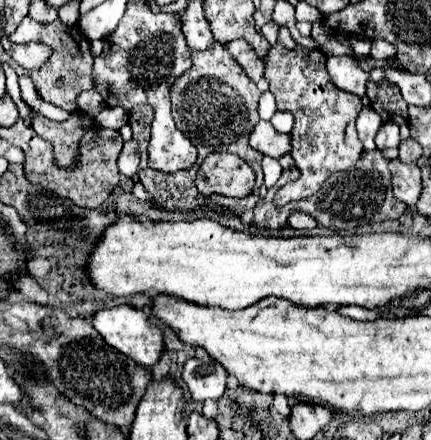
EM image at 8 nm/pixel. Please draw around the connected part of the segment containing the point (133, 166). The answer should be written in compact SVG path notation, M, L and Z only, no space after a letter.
M129 140L123 144L123 150L119 154L119 172L125 174L125 176L135 176L137 174L137 168L139 168L139 162L141 162L141 156L139 156L139 146L135 140Z

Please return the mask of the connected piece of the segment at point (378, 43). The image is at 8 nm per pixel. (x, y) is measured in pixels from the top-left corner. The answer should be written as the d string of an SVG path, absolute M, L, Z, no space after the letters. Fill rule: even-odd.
M375 40L371 44L371 58L387 60L387 58L393 58L393 56L395 56L395 46L393 44L387 44L385 40Z

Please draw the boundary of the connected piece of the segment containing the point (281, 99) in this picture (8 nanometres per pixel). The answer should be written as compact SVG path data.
M275 44L265 66L265 78L269 80L269 90L277 100L277 110L289 110L295 116L295 126L291 130L291 156L301 172L299 180L289 182L275 194L275 206L315 194L331 174L351 170L363 152L355 132L355 120L361 112L361 98L351 92L337 90L331 84L325 70L327 58L303 58L301 50L303 48L287 50Z

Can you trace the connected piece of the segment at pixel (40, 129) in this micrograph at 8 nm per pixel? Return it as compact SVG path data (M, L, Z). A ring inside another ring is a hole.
M37 114L33 116L33 120L31 120L33 130L43 140L53 144L59 166L71 166L73 160L77 158L79 140L81 140L85 128L89 128L91 124L81 120L79 116L71 116L65 122L53 122L53 120L41 120L41 118L43 116L37 116Z

